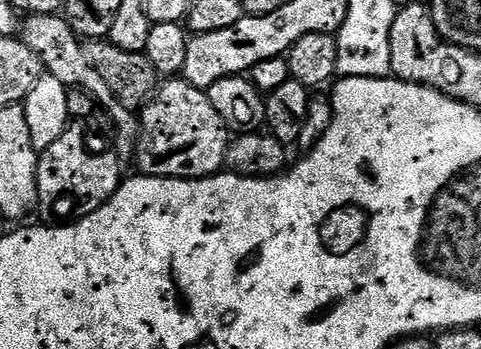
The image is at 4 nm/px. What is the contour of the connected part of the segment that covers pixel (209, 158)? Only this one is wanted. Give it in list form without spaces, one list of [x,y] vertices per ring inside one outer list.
[[[183,78],[165,79],[138,119],[140,139],[134,149],[134,160],[140,163],[139,171],[143,175],[198,180],[202,176],[214,176],[224,168],[230,129],[222,122],[218,110],[210,106],[205,89],[195,88]]]

